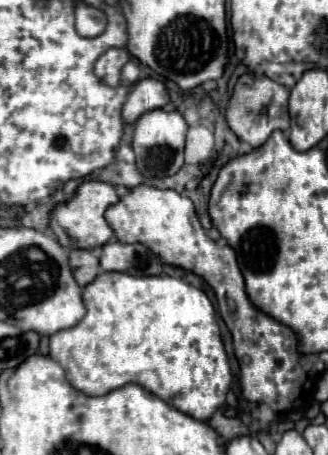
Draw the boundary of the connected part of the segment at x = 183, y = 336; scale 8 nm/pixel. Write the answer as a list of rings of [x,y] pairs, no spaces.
[[[163,271],[159,276],[131,276],[131,274],[125,274],[125,272],[101,272],[91,284],[87,284],[83,288],[83,304],[87,308],[83,320],[77,326],[69,328],[69,330],[55,332],[49,340],[49,356],[63,366],[63,370],[67,374],[67,380],[71,382],[73,388],[77,388],[79,392],[83,392],[87,396],[103,396],[103,394],[107,394],[115,388],[121,388],[121,386],[133,382],[133,384],[139,384],[139,386],[147,388],[149,392],[153,392],[155,396],[159,396],[167,404],[171,404],[173,408],[179,408],[181,412],[187,412],[187,416],[191,416],[195,420],[209,420],[215,410],[219,410],[221,406],[224,406],[225,394],[227,394],[229,382],[231,382],[231,368],[229,368],[229,360],[227,360],[227,354],[221,341],[219,326],[215,322],[215,308],[209,302],[209,298],[205,296],[203,290],[199,290],[199,288],[179,280],[179,278],[173,278],[173,276],[169,276]]]

